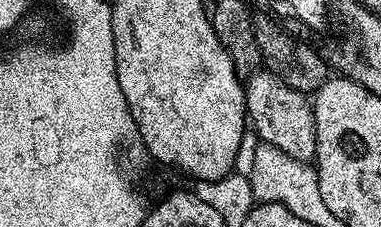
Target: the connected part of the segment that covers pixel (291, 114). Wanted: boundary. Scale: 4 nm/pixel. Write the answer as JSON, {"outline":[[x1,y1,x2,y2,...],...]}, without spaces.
{"outline":[[256,70,246,77,247,118,250,127,262,143,272,144,277,150,287,152,298,160,315,159,315,109,304,93,289,86,279,76,266,70]]}

